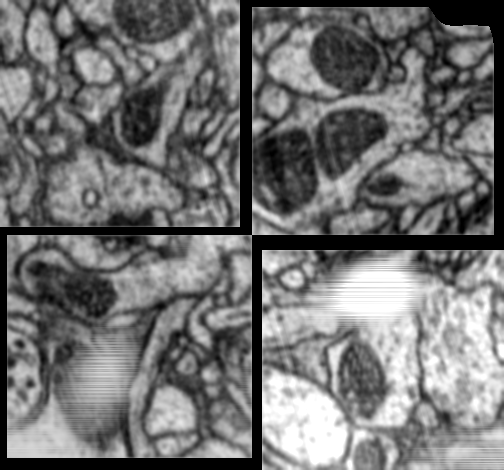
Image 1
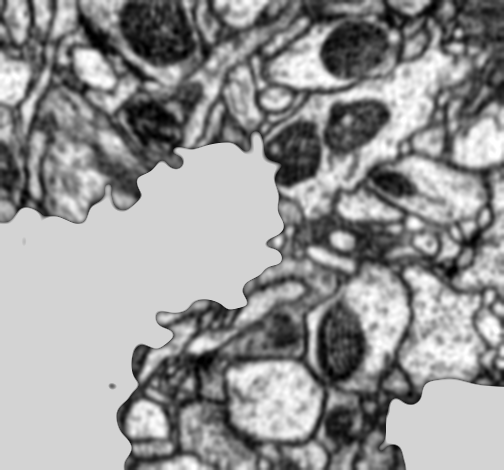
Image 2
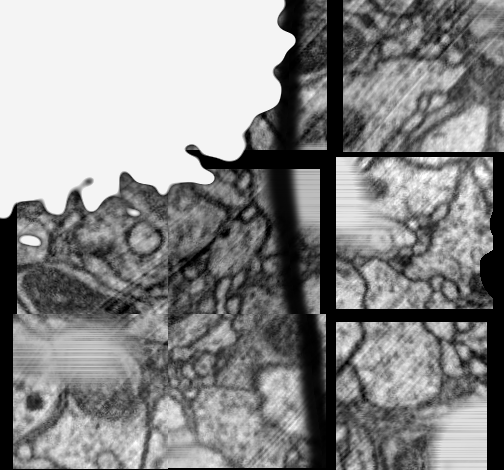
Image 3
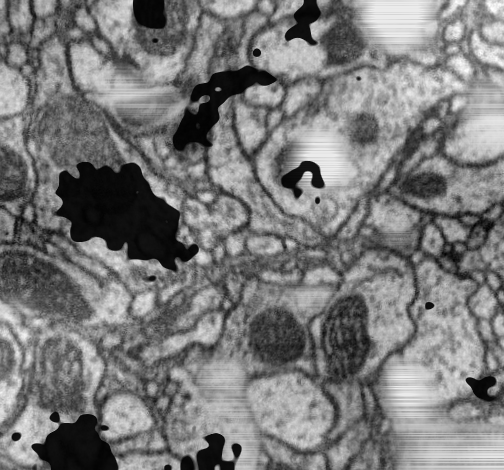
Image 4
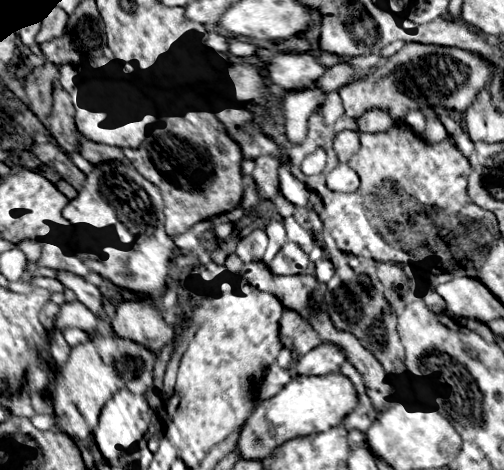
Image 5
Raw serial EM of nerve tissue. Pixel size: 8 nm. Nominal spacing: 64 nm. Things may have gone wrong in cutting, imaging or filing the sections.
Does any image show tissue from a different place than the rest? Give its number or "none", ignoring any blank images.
none

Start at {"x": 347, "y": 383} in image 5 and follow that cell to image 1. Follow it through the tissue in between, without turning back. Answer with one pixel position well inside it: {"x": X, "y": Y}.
{"x": 325, "y": 59}

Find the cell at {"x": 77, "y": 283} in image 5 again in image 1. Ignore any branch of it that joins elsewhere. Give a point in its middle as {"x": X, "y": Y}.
{"x": 430, "y": 223}

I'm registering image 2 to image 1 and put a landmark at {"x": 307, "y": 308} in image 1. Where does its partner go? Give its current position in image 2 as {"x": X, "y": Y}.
{"x": 286, "y": 276}

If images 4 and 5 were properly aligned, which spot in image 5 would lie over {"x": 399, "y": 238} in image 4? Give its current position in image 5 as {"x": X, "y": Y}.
{"x": 129, "y": 297}

